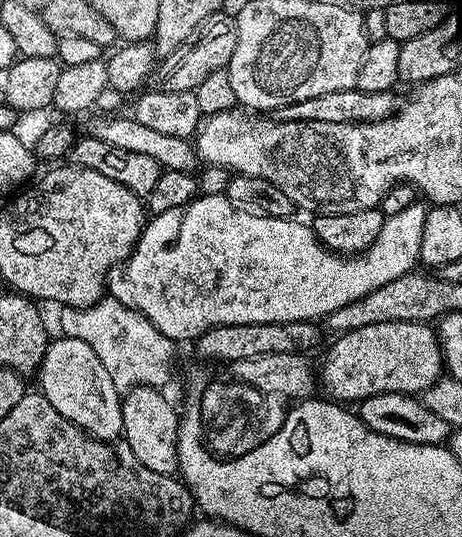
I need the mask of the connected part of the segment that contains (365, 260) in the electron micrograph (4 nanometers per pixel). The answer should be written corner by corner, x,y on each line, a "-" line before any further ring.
223,194
216,196
197,195
184,208
178,210
166,210
166,214
152,216
145,223
144,231
141,232
136,248
128,257
123,267
117,266
108,274
106,292
130,310
144,315
166,338
175,342
188,340
195,341
197,336
206,330
218,326
234,326
235,324
265,324
266,322
298,322
299,320
319,321
328,316
334,310
347,306
349,302
358,302
358,298
366,298
370,290
378,290
378,286
386,286
386,282
394,282
394,278
402,278
407,272
413,271
420,264
420,251
422,250
422,229
426,227
428,208
423,203
417,202
406,206
406,210
393,216
385,216
382,230
378,230
378,238
364,252
355,254
341,254
325,248
316,238
315,232
307,223
296,220
297,218
285,218
283,216
265,216
255,210
247,208
235,208

